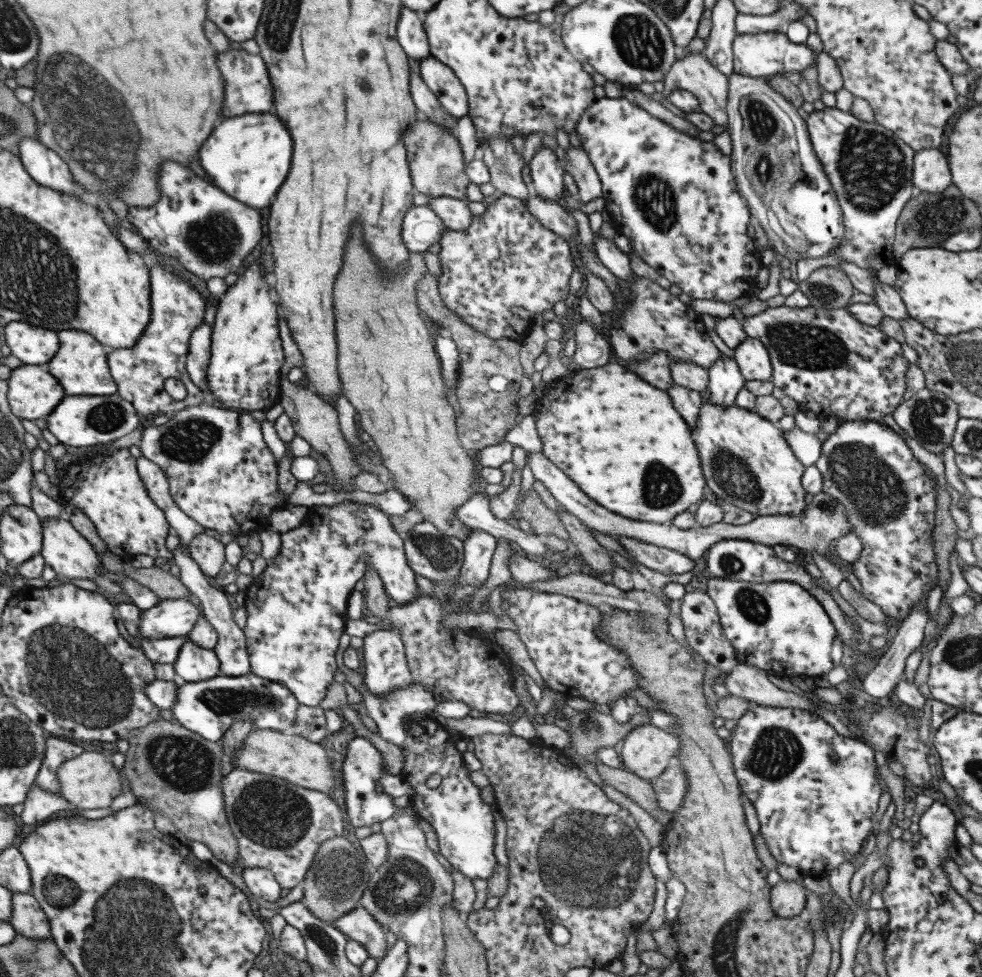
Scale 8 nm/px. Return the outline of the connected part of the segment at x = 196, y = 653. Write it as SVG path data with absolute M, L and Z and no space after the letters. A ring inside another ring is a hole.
M187 640L172 664L178 681L197 682L220 674L219 659L213 650L206 650Z

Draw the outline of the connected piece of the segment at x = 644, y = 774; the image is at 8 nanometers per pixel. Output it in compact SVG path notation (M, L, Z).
M647 723L631 729L617 753L625 770L650 781L672 762L678 748L679 741L674 734Z

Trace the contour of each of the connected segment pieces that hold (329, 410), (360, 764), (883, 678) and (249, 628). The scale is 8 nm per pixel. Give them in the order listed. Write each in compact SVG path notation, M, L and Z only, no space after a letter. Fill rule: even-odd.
M281 381L278 390L278 402L291 421L294 428L294 434L300 436L308 442L308 444L319 454L324 454L325 458L331 465L332 474L335 479L339 480L341 485L345 486L343 491L352 491L354 488L353 479L356 474L362 472L354 454L348 449L348 445L343 438L338 425L338 416L336 410L331 404L326 403L319 395L315 394L313 390L308 389L301 383L292 383L288 381ZM352 478L352 488L349 488L349 482Z
M360 736L353 737L347 744L345 756L341 763L341 776L343 786L346 790L344 794L345 816L347 822L354 828L359 826L371 826L377 822L387 820L395 811L405 808L395 807L393 798L382 791L380 785L380 774L385 771L381 754L367 739Z
M915 606L915 608L911 608L909 616L899 621L898 627L889 635L887 651L884 651L886 653L879 658L877 665L871 668L861 681L861 690L863 690L865 694L879 699L885 697L889 692L892 692L897 680L903 676L903 666L906 658L921 645L923 629L928 621L926 614L926 608L923 608L923 606Z
M347 501L333 506L310 506L305 521L276 536L280 539L278 555L267 562L263 572L244 592L247 621L242 632L247 660L255 676L280 682L298 703L317 707L325 696L325 689L333 682L334 655L347 618L347 597L355 583L363 579L366 568L375 570L386 596L397 605L412 602L420 594L414 573L407 564L400 534L394 531L388 515L374 506Z

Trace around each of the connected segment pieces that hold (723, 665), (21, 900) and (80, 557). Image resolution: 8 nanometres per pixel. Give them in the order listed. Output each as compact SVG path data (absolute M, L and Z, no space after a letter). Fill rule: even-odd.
M703 591L687 592L680 599L679 618L683 623L683 633L689 648L706 664L719 668L721 672L731 672L737 664L736 653L719 625L718 615L711 598Z
M29 892L12 893L11 914L8 923L17 935L30 939L51 939L47 917Z
M51 517L40 523L40 527L42 541L39 555L42 556L43 562L53 569L57 578L62 578L63 581L70 578L86 578L92 581L100 576L98 568L101 564L97 553L90 546L88 540L85 540L85 537L71 526L69 521Z

